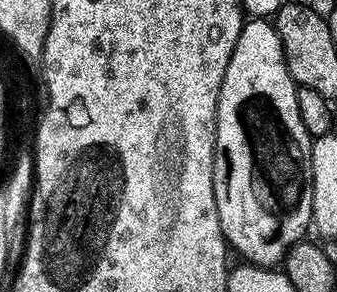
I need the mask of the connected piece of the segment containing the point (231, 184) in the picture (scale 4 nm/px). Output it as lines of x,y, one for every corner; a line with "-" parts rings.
253,18
244,23
241,35
231,52
231,60
227,64
227,72
221,81
221,87
217,93
217,131
215,132
215,148
213,149
213,191
215,192
215,204
221,231
225,237
230,251
238,250
246,263
258,268
277,268
285,261
285,253
296,242
302,241
309,230
309,222
313,217
313,184
311,181
311,167
309,165
309,151
311,139
307,128
303,128
303,120
299,116
299,100
297,99
297,83
289,74
285,63
285,46
281,42
281,31
272,21
264,22
261,18

